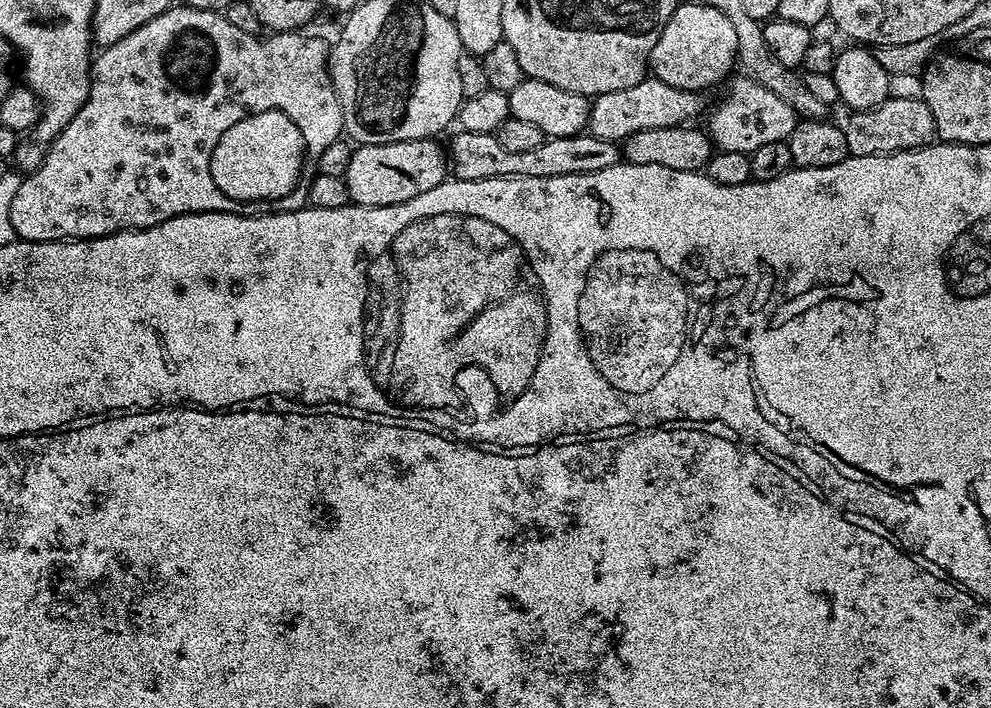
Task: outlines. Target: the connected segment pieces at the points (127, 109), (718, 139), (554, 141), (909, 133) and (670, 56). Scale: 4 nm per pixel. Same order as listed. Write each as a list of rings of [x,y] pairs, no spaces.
[[[173,6],[167,8],[162,14],[158,14],[154,18],[150,18],[150,22],[146,22],[142,26],[138,26],[138,30],[134,30],[130,34],[126,34],[126,38],[118,38],[118,42],[107,45],[103,49],[104,52],[95,57],[92,65],[92,71],[90,73],[92,77],[92,88],[88,91],[88,97],[86,102],[82,106],[82,110],[78,110],[78,114],[74,114],[74,118],[65,126],[56,139],[51,144],[47,145],[44,153],[44,160],[39,164],[33,172],[27,173],[21,179],[18,186],[18,194],[14,194],[14,202],[10,202],[10,222],[14,226],[17,237],[21,240],[33,240],[34,242],[46,242],[47,240],[93,240],[99,236],[109,236],[115,232],[127,232],[129,230],[135,230],[137,228],[149,228],[150,226],[158,226],[162,222],[166,222],[170,218],[175,216],[181,216],[182,214],[198,214],[199,212],[235,212],[237,211],[237,201],[231,200],[226,194],[222,194],[222,190],[218,190],[218,186],[214,186],[214,178],[210,174],[210,158],[214,154],[214,146],[218,146],[218,138],[222,138],[222,134],[226,134],[226,130],[230,130],[230,126],[234,126],[234,122],[242,122],[242,118],[254,115],[255,112],[265,112],[271,108],[276,108],[282,114],[286,114],[286,118],[290,118],[290,122],[294,122],[294,126],[298,126],[298,130],[302,134],[304,139],[304,150],[309,157],[319,158],[322,154],[322,150],[326,150],[326,146],[330,146],[330,142],[341,139],[344,132],[344,119],[342,118],[342,106],[338,102],[336,97],[336,91],[332,85],[332,77],[330,75],[330,48],[326,43],[323,44],[316,36],[304,36],[308,34],[301,34],[300,32],[278,32],[269,35],[269,40],[265,38],[257,39],[250,34],[242,34],[242,30],[237,30],[236,27],[230,26],[230,22],[226,17],[218,12],[211,12],[210,10],[194,10],[187,6]]]
[[[736,75],[731,77],[732,85],[728,93],[717,102],[712,117],[711,112],[707,117],[706,131],[713,145],[719,150],[738,150],[751,154],[758,150],[758,146],[766,146],[766,142],[787,140],[798,122],[796,111],[782,102],[774,90],[766,90],[766,86],[754,82],[746,75]]]
[[[463,130],[450,144],[450,172],[458,180],[498,178],[499,176],[533,176],[550,178],[562,174],[590,174],[594,170],[606,170],[606,166],[621,163],[622,148],[617,141],[603,140],[591,134],[546,138],[535,150],[511,151],[498,146],[498,138],[491,132],[470,134]]]
[[[896,96],[882,101],[870,110],[852,112],[842,127],[850,156],[889,156],[891,152],[905,152],[925,148],[937,139],[934,114],[926,102],[912,96]]]
[[[680,2],[670,14],[670,22],[666,22],[662,34],[658,34],[648,66],[651,75],[666,82],[666,86],[700,92],[714,87],[724,75],[727,77],[733,71],[732,64],[734,68],[737,63],[737,46],[734,25],[722,10],[714,6],[698,6],[695,2]]]

